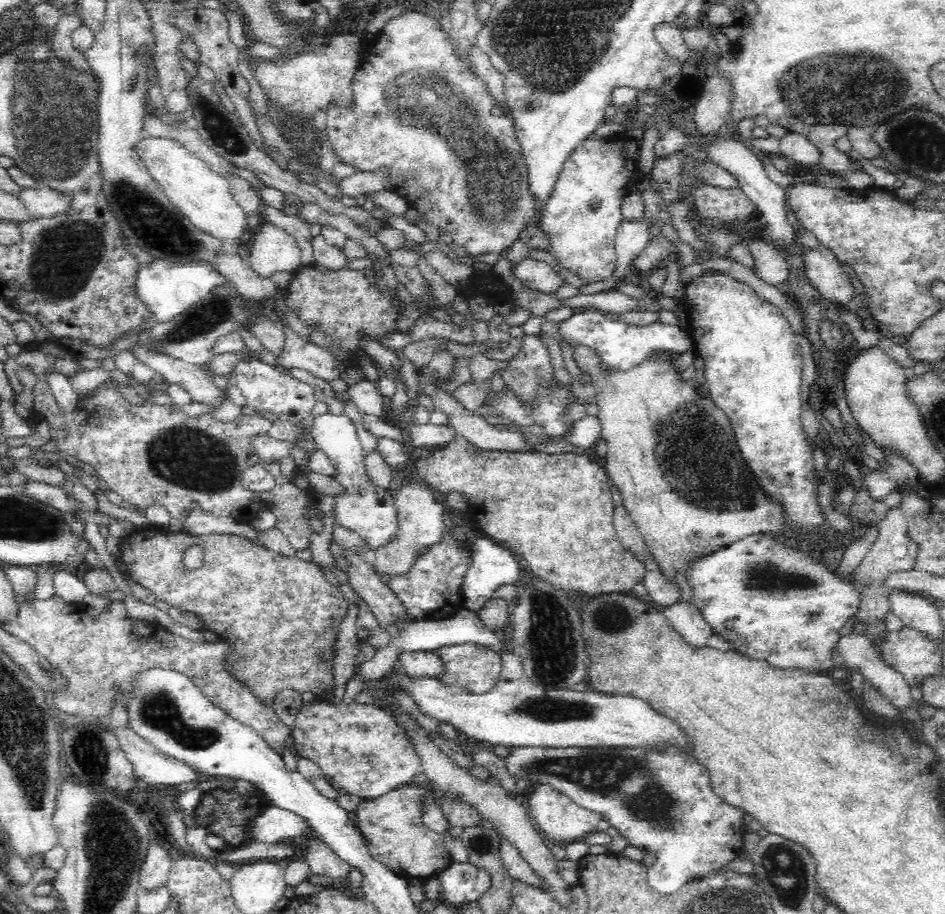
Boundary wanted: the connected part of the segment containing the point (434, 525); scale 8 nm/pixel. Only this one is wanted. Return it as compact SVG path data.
M415 481L400 486L394 504L396 530L388 542L373 550L374 561L371 562L371 569L380 579L405 577L410 570L414 569L418 556L424 554L424 550L442 542L442 534L445 532L443 518L450 513L442 505L442 499L423 484Z

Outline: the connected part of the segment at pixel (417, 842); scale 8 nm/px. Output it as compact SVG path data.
M410 782L399 786L396 790L383 794L381 797L362 799L354 810L356 814L356 828L366 839L370 856L381 862L401 877L434 877L437 872L444 870L451 862L449 850L446 848L445 834L430 829L422 822L425 813L426 796L431 794L428 788Z

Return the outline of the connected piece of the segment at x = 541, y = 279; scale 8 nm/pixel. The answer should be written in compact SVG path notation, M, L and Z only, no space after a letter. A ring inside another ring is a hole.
M526 258L511 266L515 278L532 290L556 292L566 282L545 261Z

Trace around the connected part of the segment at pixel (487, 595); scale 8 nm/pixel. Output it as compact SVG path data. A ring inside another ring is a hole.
M481 537L468 545L469 563L461 580L461 599L459 604L471 611L478 611L492 599L496 590L506 584L516 584L519 580L520 565L513 553L496 546L487 537Z

